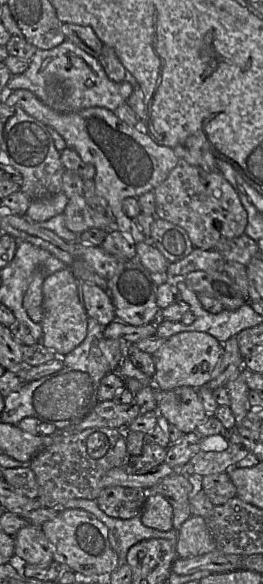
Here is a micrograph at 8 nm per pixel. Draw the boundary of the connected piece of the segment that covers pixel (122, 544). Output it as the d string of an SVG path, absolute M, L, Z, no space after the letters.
M75 498L62 505L63 509L83 509L92 513L109 530L109 543L117 553L120 565L126 563L129 549L136 543L152 538L165 538L178 541L179 531L172 528L169 531L160 531L145 526L141 515L130 519L113 518L99 509L96 500Z

